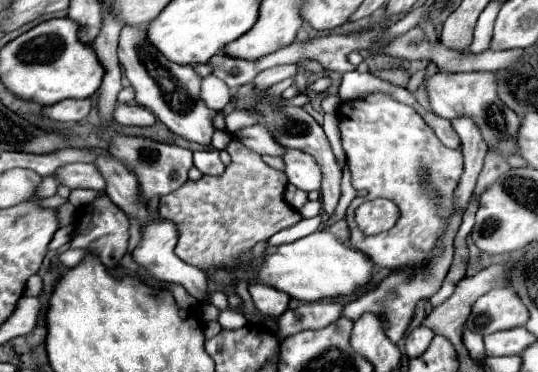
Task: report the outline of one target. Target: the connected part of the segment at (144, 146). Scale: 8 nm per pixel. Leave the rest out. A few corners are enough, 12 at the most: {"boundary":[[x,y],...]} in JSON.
{"boundary":[[115,136],[109,152],[149,202],[187,182],[191,150]]}

